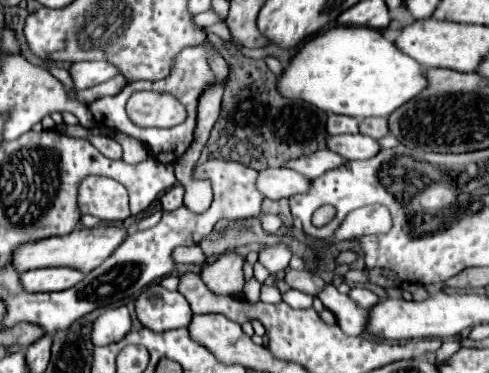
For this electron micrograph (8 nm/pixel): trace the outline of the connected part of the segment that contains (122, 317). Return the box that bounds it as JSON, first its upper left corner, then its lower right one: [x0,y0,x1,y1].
[92,305,132,347]

